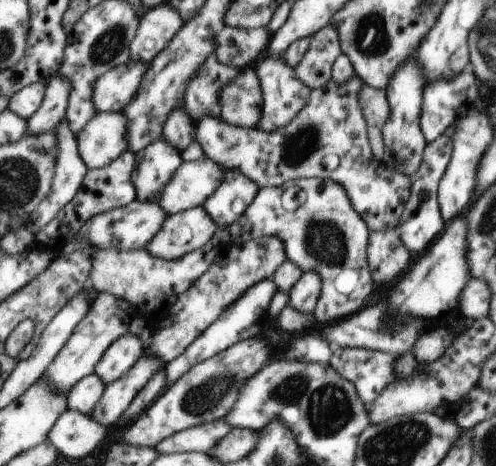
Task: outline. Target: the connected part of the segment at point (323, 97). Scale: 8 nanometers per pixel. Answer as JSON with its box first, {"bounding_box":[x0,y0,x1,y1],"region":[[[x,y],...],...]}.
{"bounding_box":[194,75,410,233],"region":[[[357,75],[344,84],[329,80],[323,87],[312,90],[302,111],[289,125],[278,129],[277,132],[269,133],[259,128],[234,126],[220,117],[205,116],[195,123],[194,137],[201,144],[205,156],[216,161],[224,169],[246,174],[259,188],[279,187],[287,181],[301,178],[336,181],[346,189],[355,211],[363,218],[370,233],[397,229],[405,204],[410,198],[410,178],[397,170],[389,172],[380,162],[376,162],[368,140],[367,124],[358,102],[362,85],[363,81]]]}

